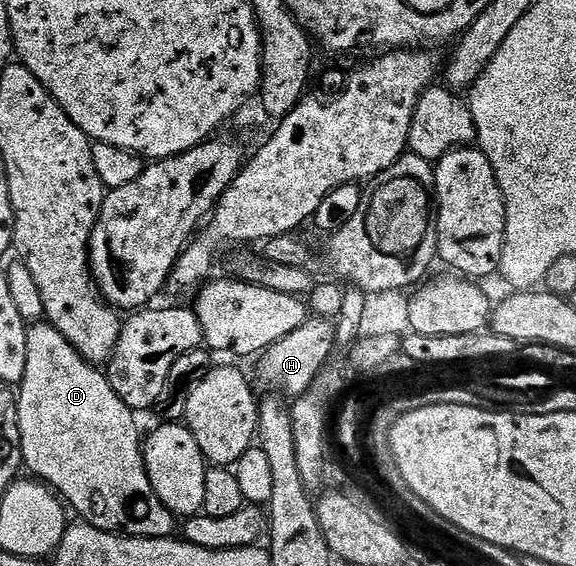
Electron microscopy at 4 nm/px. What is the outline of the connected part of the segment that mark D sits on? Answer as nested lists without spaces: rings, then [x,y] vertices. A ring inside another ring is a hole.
[[[46,321],[32,323],[26,332],[25,346],[25,377],[17,386],[16,408],[18,410],[18,430],[21,432],[21,450],[24,469],[36,479],[43,481],[49,488],[53,489],[65,502],[80,515],[78,516],[84,523],[97,526],[106,532],[117,532],[124,535],[143,536],[145,538],[170,537],[171,532],[176,531],[177,518],[157,498],[153,486],[149,482],[148,472],[145,470],[141,436],[139,440],[139,430],[135,422],[136,413],[134,409],[125,406],[125,402],[117,397],[117,394],[108,384],[106,375],[96,366],[81,358],[68,342],[63,334]]]

